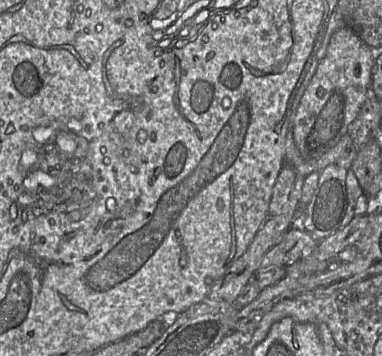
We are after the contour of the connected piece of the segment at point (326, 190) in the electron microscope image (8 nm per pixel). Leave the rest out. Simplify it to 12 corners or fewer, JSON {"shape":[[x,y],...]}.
{"shape":[[350,145],[320,172],[301,227],[317,240],[336,233],[348,206]]}

